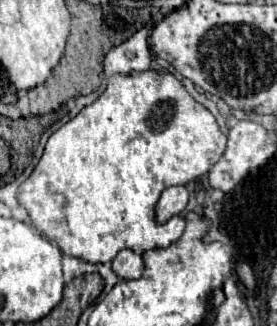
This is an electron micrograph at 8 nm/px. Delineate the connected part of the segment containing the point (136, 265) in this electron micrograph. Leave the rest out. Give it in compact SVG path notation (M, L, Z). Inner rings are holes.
M125 248L121 250L115 258L113 258L113 272L119 276L119 278L125 278L125 280L133 280L133 278L141 278L143 274L143 258L139 254L135 254L133 250Z

